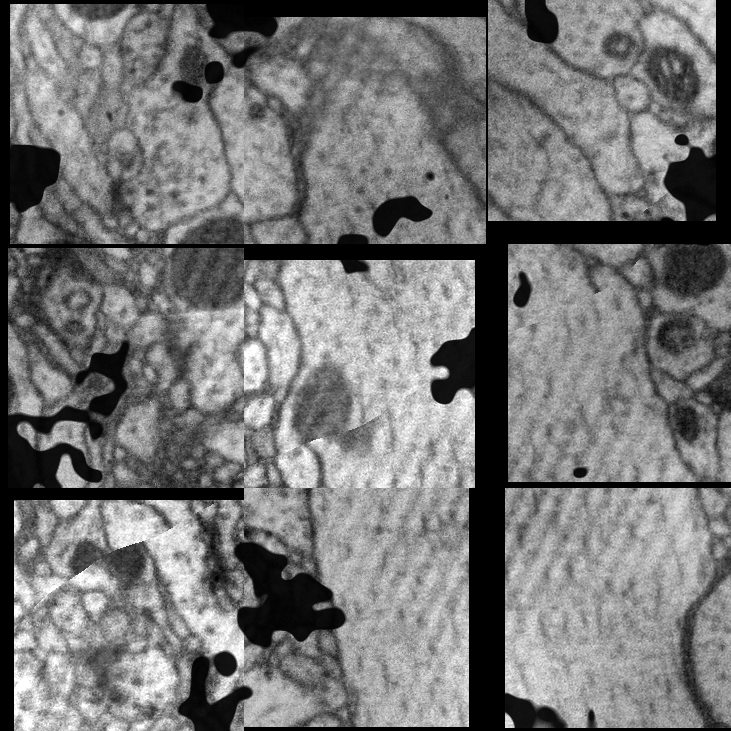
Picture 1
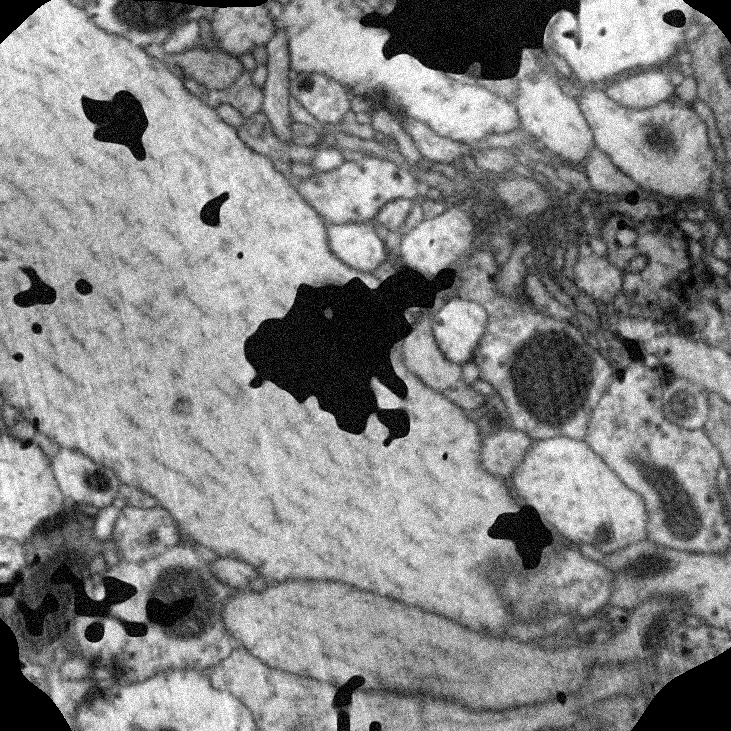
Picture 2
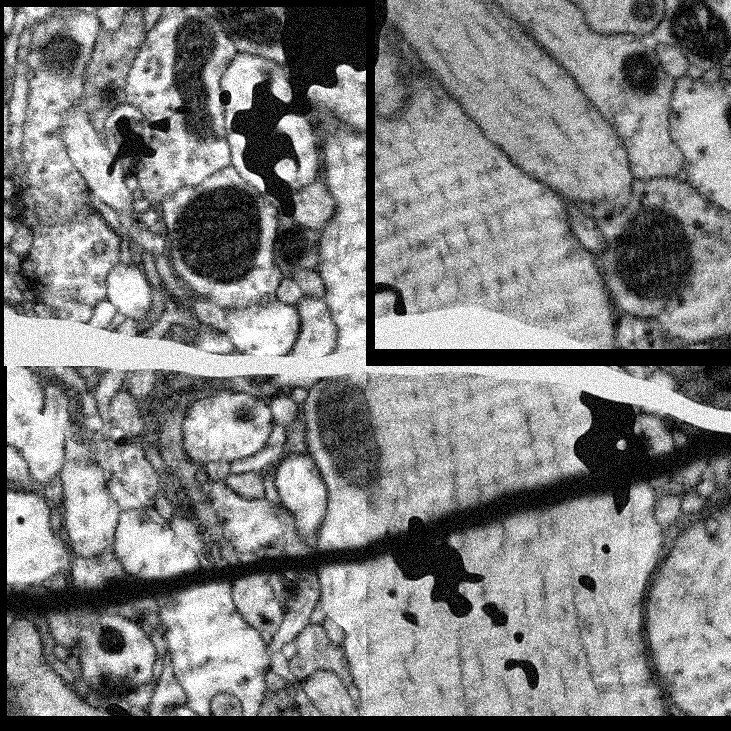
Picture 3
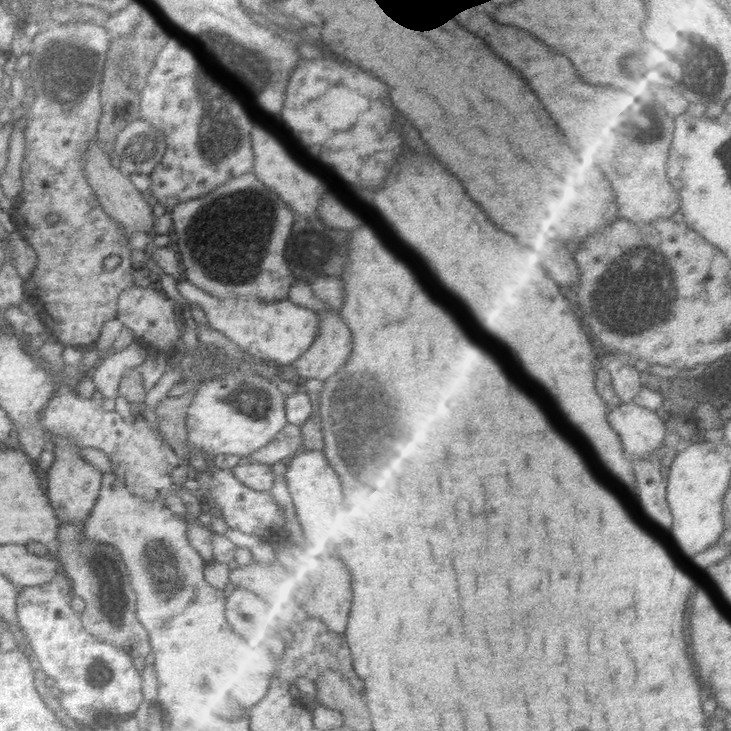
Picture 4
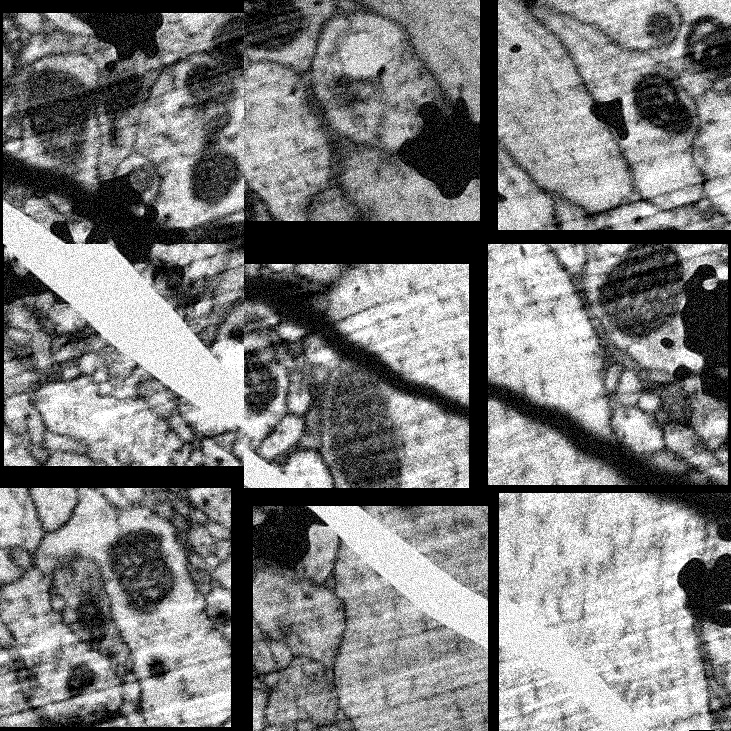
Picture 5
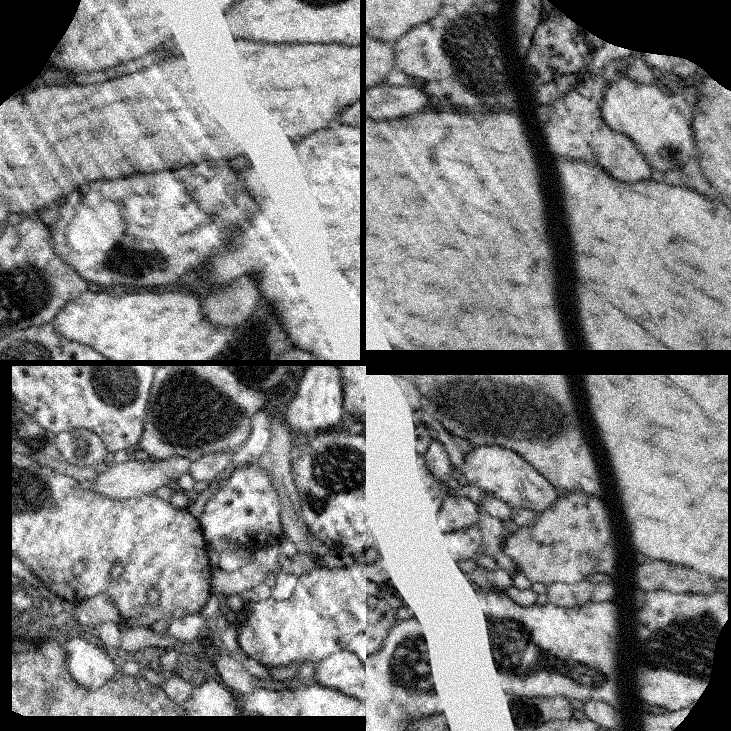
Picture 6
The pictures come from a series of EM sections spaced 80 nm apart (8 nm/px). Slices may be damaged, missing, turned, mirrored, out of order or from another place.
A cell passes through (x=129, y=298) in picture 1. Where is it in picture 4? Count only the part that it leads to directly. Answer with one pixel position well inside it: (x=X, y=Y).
(x=159, y=323)

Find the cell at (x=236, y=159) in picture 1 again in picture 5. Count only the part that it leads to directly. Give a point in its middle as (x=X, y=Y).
(x=285, y=153)

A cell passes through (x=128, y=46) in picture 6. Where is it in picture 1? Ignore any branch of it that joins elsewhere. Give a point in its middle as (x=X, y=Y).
(x=593, y=26)

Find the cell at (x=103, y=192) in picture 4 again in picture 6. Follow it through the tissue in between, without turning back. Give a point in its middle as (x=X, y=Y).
(x=126, y=479)

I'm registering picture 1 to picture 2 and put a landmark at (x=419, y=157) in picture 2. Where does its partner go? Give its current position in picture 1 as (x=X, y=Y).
(x=226, y=507)

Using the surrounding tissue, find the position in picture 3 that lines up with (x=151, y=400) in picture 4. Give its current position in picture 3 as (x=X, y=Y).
(x=143, y=414)

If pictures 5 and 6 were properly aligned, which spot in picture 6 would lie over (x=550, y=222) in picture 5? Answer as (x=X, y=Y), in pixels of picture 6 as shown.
(x=376, y=124)

